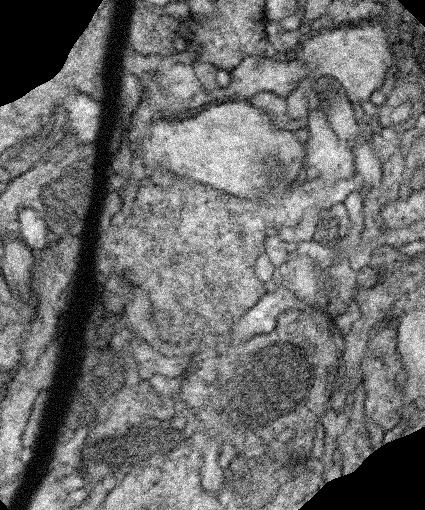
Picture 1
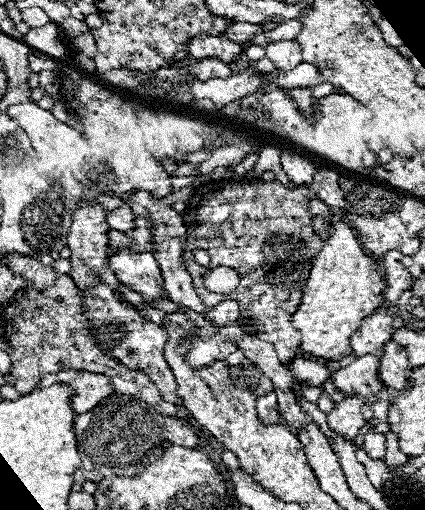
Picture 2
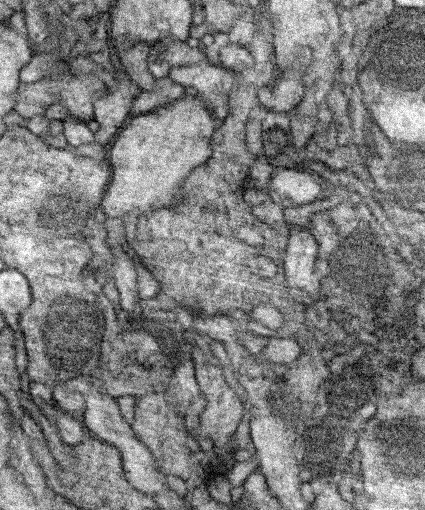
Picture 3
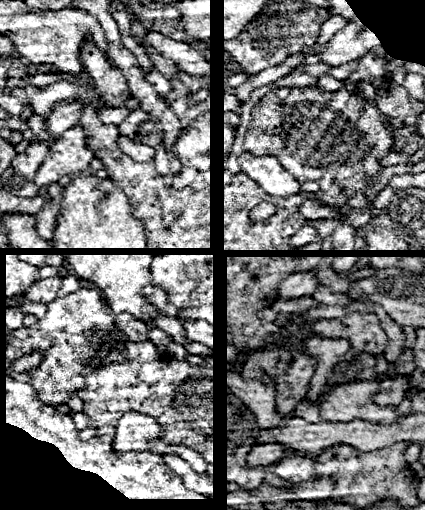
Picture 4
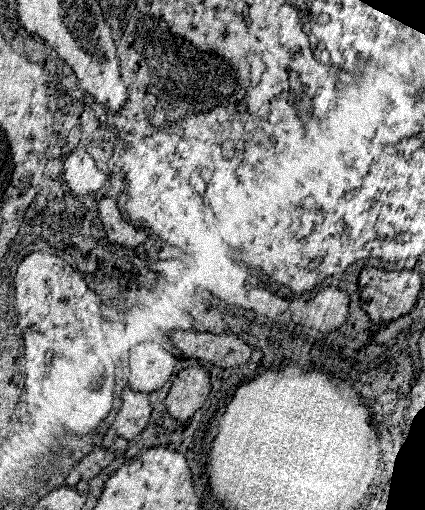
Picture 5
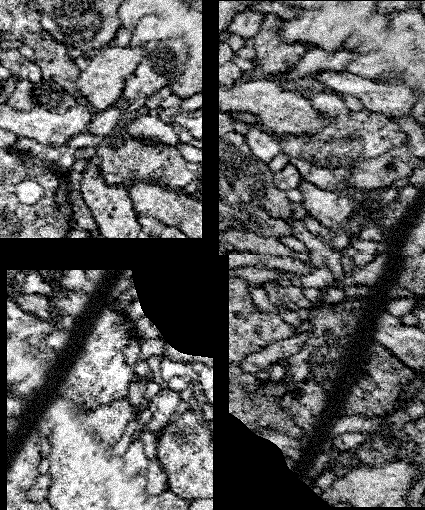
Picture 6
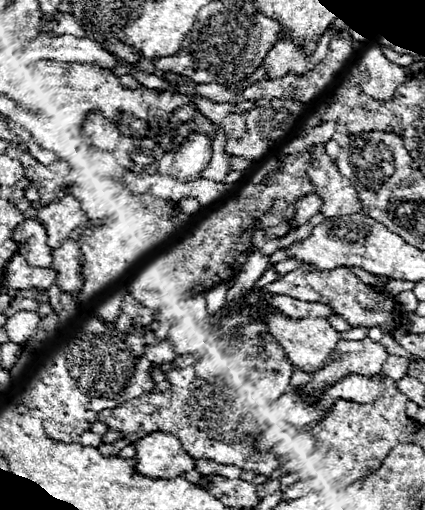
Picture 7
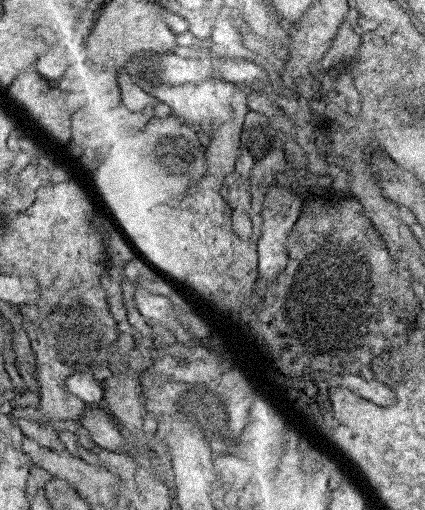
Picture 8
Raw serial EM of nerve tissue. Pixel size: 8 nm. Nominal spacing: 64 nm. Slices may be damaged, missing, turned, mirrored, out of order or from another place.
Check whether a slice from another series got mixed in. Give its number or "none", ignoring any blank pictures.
5

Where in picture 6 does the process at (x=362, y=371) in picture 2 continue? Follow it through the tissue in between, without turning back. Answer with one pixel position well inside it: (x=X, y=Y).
(x=101, y=82)

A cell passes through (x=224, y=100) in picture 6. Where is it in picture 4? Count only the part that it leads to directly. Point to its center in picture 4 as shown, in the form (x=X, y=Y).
(x=344, y=402)

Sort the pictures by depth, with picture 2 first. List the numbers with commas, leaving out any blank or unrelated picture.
2, 7, 3, 4, 1, 8, 6

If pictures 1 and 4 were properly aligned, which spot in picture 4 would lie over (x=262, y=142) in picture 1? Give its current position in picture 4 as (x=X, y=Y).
(x=85, y=220)

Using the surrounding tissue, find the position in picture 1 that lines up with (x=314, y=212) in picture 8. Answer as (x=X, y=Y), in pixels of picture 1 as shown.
(x=315, y=318)

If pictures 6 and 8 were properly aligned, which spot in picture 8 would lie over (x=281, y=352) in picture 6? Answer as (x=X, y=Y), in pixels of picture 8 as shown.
(x=360, y=385)

